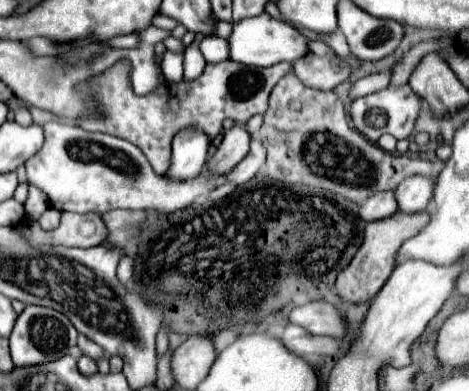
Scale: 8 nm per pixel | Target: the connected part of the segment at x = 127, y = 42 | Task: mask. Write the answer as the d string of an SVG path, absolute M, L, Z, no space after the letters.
M125 34L125 36L115 36L107 42L103 42L103 46L111 46L111 48L135 48L137 46L137 34Z

